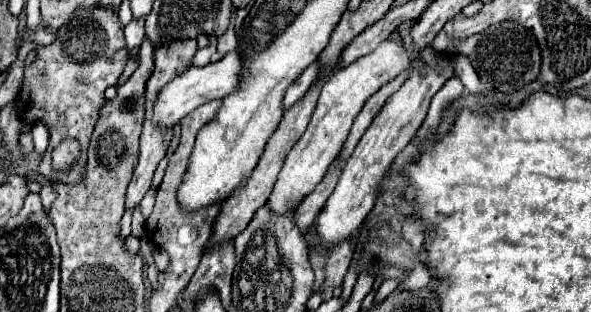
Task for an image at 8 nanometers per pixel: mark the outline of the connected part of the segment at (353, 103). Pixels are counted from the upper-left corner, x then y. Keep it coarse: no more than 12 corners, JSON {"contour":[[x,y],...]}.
{"contour":[[403,44],[325,82],[269,206],[301,202],[341,152],[365,100],[409,68]]}

